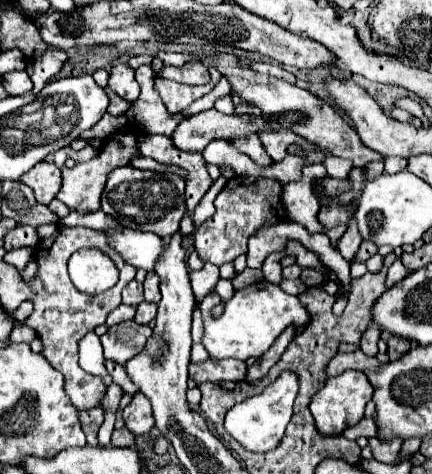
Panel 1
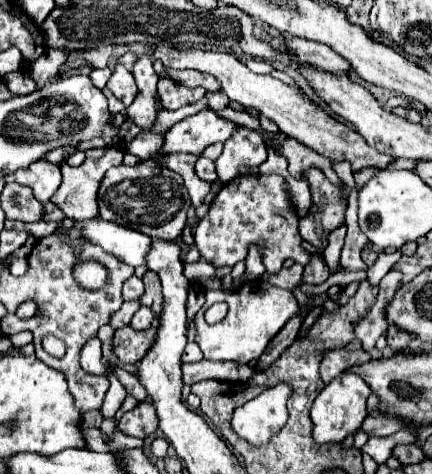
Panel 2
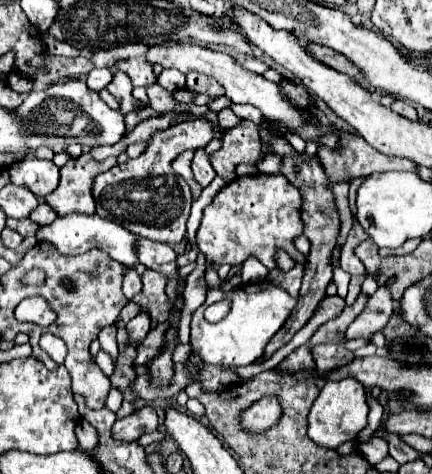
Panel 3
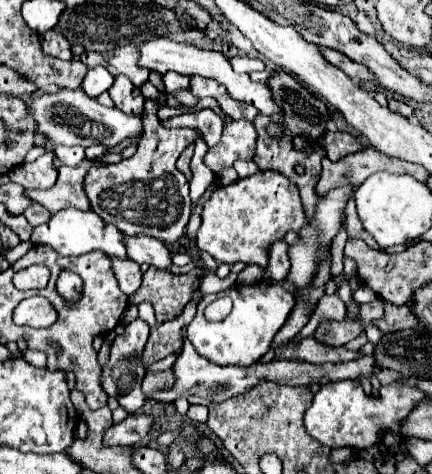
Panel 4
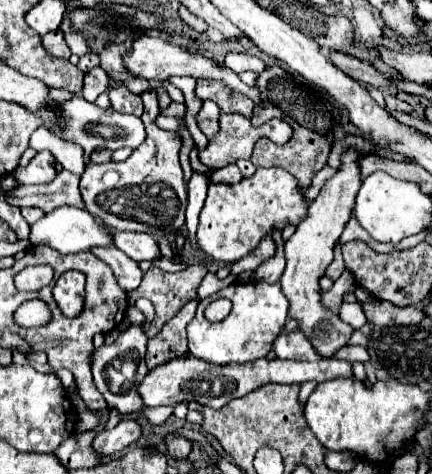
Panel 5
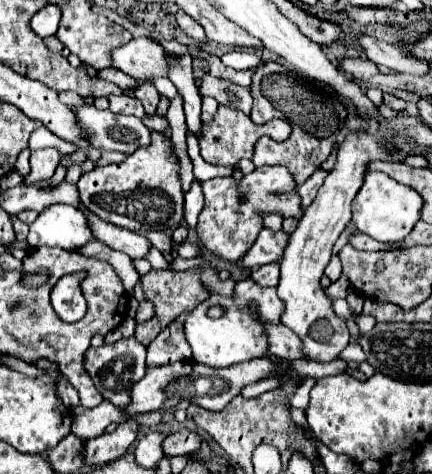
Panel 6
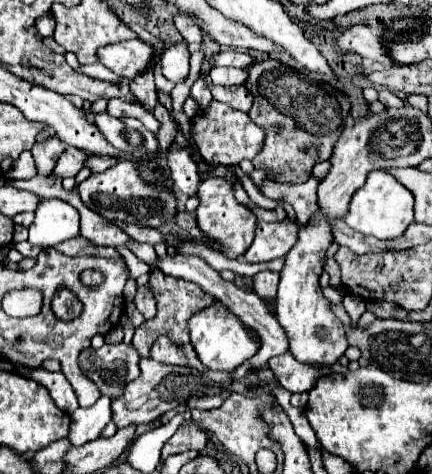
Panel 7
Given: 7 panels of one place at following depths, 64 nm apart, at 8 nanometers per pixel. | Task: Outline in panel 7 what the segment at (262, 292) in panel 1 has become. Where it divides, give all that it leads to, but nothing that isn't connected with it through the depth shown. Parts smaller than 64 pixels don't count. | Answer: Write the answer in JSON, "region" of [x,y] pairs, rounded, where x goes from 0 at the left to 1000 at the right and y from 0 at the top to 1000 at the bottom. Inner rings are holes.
{"region":[[[495,637],[491,646],[472,650],[472,658],[458,658],[454,667],[444,667],[444,675],[435,684],[440,684],[444,730],[449,730],[463,764],[472,764],[472,772],[481,772],[486,781],[537,785],[565,759],[588,751],[602,734],[602,722],[588,722],[579,713],[574,692],[546,667],[537,667],[509,637]]]}

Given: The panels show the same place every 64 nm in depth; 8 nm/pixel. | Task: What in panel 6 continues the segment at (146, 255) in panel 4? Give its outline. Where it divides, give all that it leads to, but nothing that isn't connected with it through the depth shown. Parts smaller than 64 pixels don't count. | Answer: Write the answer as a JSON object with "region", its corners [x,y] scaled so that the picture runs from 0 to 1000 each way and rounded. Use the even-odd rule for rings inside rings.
{"region":[[[185,430],[185,443],[199,451],[213,498],[222,498],[227,511],[236,511],[236,515],[245,515],[245,519],[255,519],[264,527],[278,527],[278,532],[296,536],[301,544],[333,544],[333,536],[347,523],[347,515],[343,515],[343,506],[333,506],[333,498],[231,464],[222,451],[213,451],[190,430]]]}

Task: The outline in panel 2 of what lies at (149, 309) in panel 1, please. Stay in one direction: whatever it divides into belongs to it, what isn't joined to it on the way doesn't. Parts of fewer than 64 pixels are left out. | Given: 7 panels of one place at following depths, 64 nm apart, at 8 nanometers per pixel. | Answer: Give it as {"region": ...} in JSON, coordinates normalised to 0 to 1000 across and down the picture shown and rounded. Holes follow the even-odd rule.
{"region":[[[329,646],[329,650],[310,662],[301,688],[306,688],[310,696],[338,696],[338,692],[352,684],[352,675],[356,675],[356,658],[352,658],[347,650]]]}

